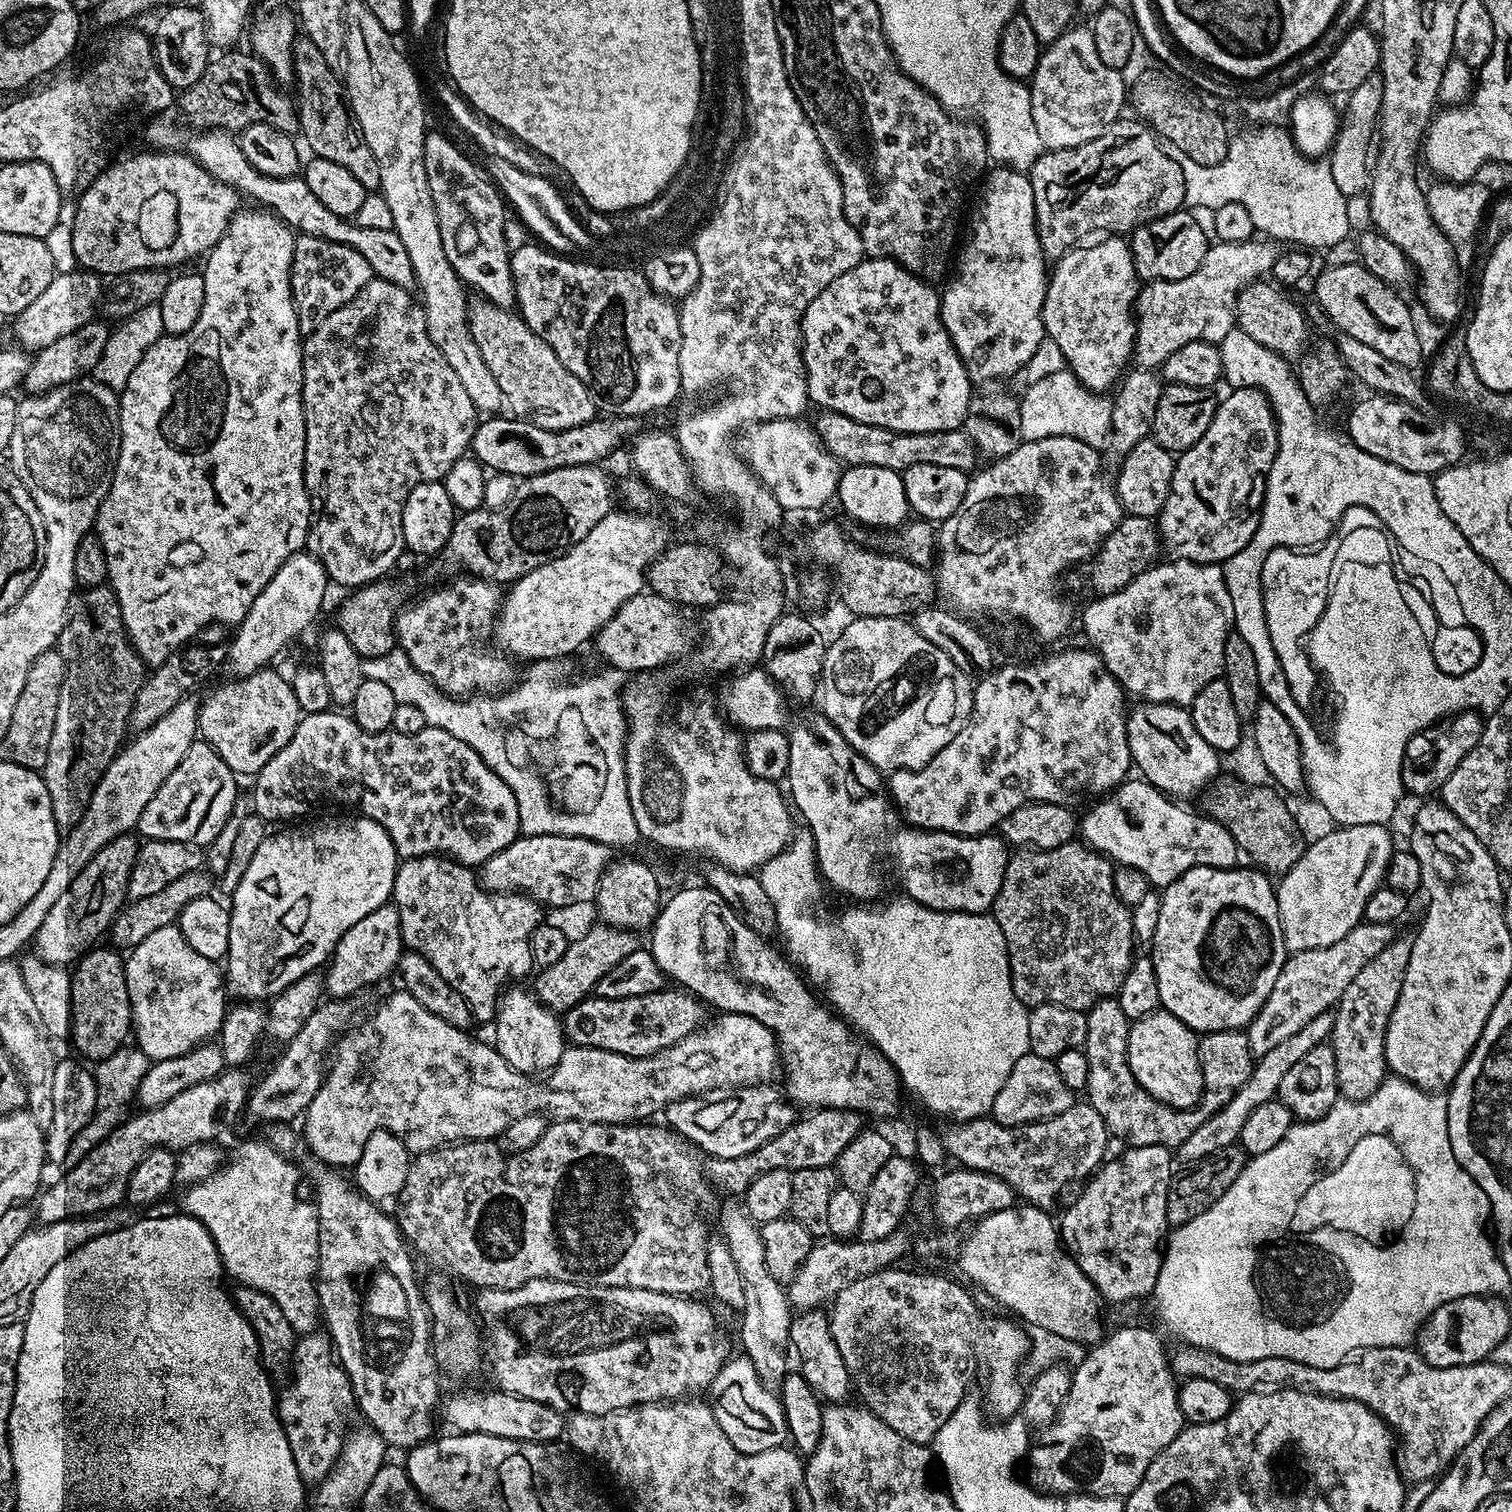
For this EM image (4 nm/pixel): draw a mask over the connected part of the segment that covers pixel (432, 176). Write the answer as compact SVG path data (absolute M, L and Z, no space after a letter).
M471 155L466 158L454 158L454 164L436 164L426 162L426 178L430 182L430 194L434 198L434 210L438 214L438 226L442 234L442 246L446 250L446 258L450 266L458 274L458 278L469 289L472 288L483 299L489 300L498 307L511 309L516 302L514 278L510 270L512 257L506 246L504 222L506 219L506 200L501 189L494 183L493 177L487 176Z

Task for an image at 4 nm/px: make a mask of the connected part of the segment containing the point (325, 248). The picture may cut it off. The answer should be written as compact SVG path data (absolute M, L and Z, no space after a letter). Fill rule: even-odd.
M297 235L292 259L292 297L301 333L318 330L334 310L350 302L350 298L354 298L354 294L372 279L370 262L366 262L358 250L338 242L326 242L326 238Z

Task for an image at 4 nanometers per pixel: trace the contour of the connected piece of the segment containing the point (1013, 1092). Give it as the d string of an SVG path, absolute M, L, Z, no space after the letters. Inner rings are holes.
M1029 1054L1014 1062L1014 1070L1010 1070L1010 1078L1006 1078L1002 1090L998 1090L998 1098L994 1098L990 1116L1002 1126L1009 1128L1048 1120L1052 1116L1062 1114L1062 1110L1070 1110L1072 1103L1074 1103L1074 1094L1070 1086L1066 1086L1066 1082L1062 1082L1062 1077L1058 1075L1056 1061Z

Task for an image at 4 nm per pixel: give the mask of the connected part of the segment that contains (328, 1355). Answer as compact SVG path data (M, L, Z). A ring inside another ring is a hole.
M315 1330L297 1339L296 1349L292 1351L290 1379L284 1386L278 1392L278 1411L298 1474L306 1482L325 1480L340 1461L340 1451L350 1428L348 1415L358 1408L348 1374L333 1349L332 1337L327 1331Z

